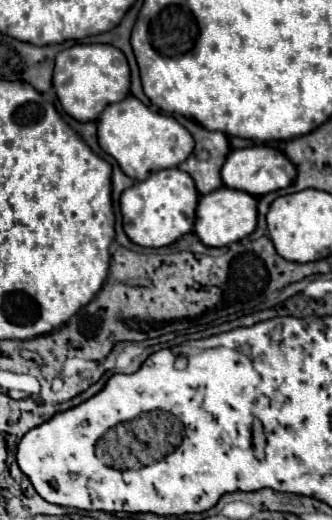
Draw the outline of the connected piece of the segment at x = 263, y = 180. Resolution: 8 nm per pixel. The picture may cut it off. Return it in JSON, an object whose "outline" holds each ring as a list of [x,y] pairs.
{"outline":[[[268,145],[234,149],[234,151],[230,151],[230,155],[226,157],[224,167],[222,167],[222,181],[226,187],[246,191],[254,197],[266,195],[276,189],[284,189],[294,181],[294,177],[296,177],[296,167],[288,161],[288,157],[284,157],[282,151],[268,147]]]}

